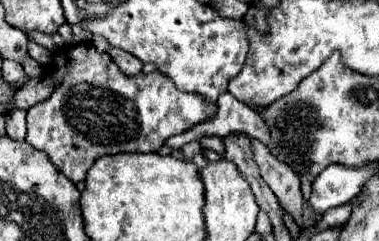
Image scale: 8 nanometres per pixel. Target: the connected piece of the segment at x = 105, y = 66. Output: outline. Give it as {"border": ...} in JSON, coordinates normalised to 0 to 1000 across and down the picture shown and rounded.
{"border":[[[245,183],[177,191],[145,216],[129,266],[129,315],[145,332],[140,390],[71,456],[71,589],[98,622],[124,631],[135,672],[187,747],[224,747],[230,705],[261,647],[314,631],[414,631],[435,581],[456,556],[478,556],[504,523],[567,481],[573,440],[546,432],[530,398],[493,390],[462,365],[462,349],[430,299],[330,315],[282,216],[256,216]]]}

